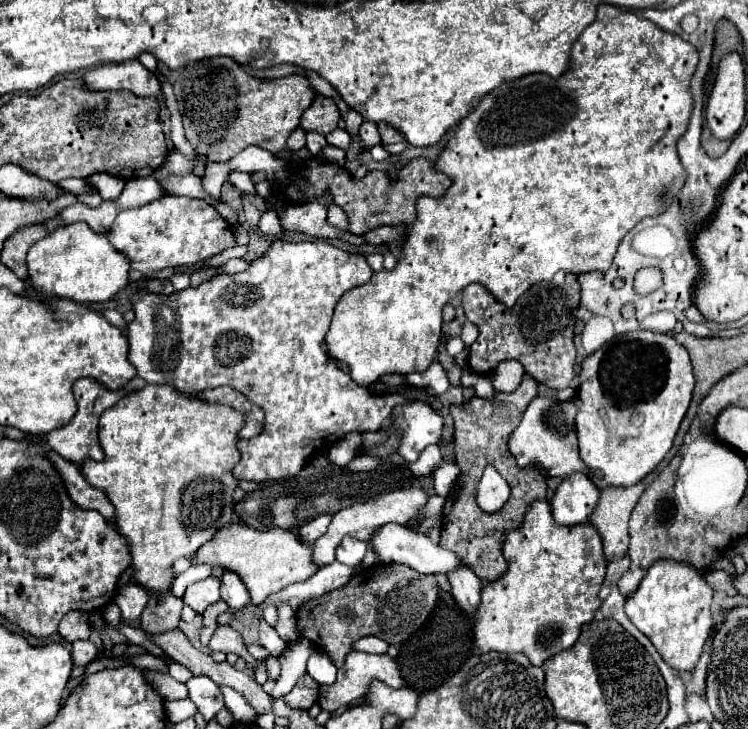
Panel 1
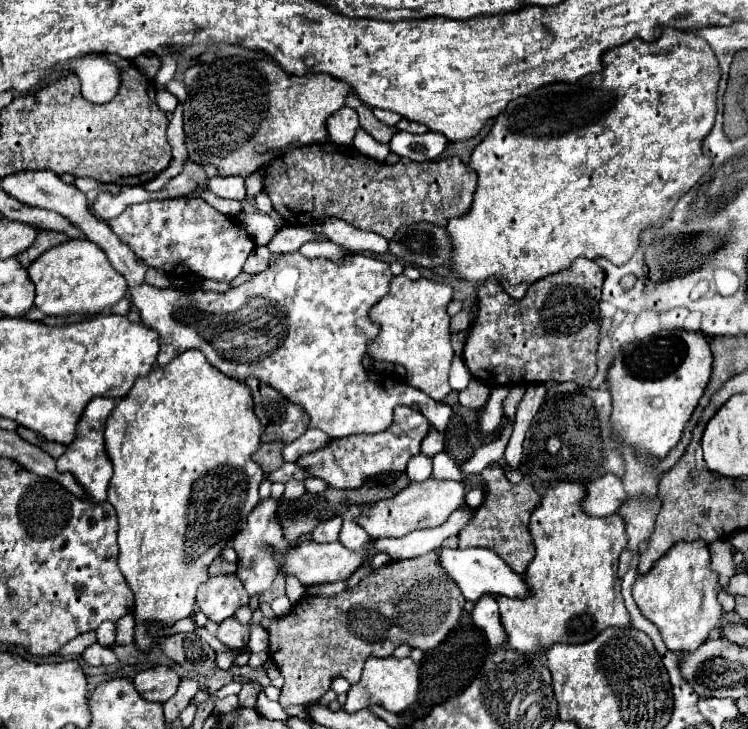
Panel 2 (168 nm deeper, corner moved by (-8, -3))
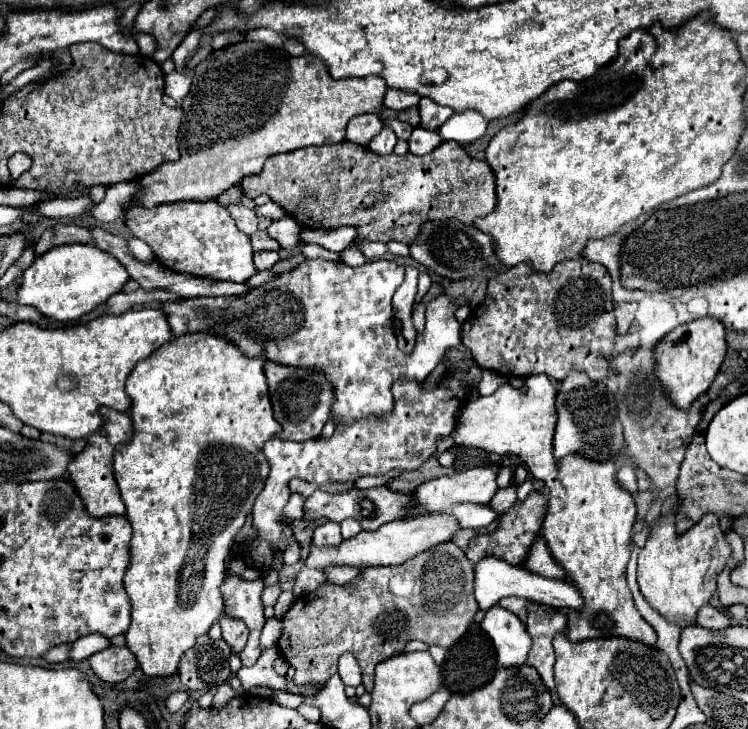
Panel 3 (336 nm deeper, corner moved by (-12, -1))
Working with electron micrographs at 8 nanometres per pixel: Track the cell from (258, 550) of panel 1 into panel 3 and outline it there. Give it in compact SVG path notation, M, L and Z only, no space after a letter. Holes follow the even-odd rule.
M434 514L428 518L412 518L412 520L392 520L380 526L374 532L360 532L356 538L342 540L340 546L312 546L310 556L304 560L308 568L324 570L328 566L398 566L406 560L418 556L420 552L430 550L432 546L450 540L456 534L458 526L450 514Z

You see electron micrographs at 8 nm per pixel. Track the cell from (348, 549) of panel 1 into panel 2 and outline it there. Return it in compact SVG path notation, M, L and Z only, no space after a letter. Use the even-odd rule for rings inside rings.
M344 520L342 530L340 530L340 542L350 548L350 550L360 550L366 542L368 542L368 532L364 532L364 528L360 528L360 524L356 524L354 520Z

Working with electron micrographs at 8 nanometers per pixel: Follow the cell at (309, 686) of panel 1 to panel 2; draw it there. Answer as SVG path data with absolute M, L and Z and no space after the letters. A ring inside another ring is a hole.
M436 550L426 556L418 556L412 560L396 560L388 566L382 566L368 574L358 588L346 590L336 596L314 596L306 594L292 606L292 610L282 618L262 618L260 626L270 636L270 658L278 666L280 674L286 678L280 694L280 704L284 708L298 708L308 702L320 700L332 686L334 678L346 678L350 684L356 684L362 676L362 668L366 658L378 656L388 658L400 644L408 644L420 650L434 650L448 632L458 624L460 614L464 610L464 596L454 580L444 576L444 568L440 568L440 560L436 560Z

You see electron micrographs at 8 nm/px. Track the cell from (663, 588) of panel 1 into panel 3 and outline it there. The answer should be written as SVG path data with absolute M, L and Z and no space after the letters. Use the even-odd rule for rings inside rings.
M706 514L696 526L676 536L672 524L652 528L638 556L638 584L646 602L672 624L696 624L698 610L716 594L716 578L730 558L730 546L714 514Z

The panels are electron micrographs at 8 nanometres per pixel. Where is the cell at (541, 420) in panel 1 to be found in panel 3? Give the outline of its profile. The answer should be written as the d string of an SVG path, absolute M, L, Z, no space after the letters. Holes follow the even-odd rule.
M570 370L570 374L560 382L556 394L556 430L554 430L554 458L564 458L568 454L580 454L596 462L608 462L610 458L618 464L632 466L636 470L636 480L640 490L650 488L650 480L642 468L638 468L626 454L626 442L622 438L622 426L616 414L614 394L604 386L604 382L594 382L586 374Z

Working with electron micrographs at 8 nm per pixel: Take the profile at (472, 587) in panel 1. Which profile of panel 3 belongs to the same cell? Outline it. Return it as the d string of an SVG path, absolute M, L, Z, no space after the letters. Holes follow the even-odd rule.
M496 604L484 614L480 626L494 642L498 664L502 666L526 664L532 640L528 638L526 626L520 622L520 618L516 618L512 612Z

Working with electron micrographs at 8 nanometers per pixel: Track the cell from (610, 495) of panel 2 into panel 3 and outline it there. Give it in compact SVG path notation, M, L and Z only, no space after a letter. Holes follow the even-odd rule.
M620 466L616 472L616 482L620 484L620 488L628 490L630 494L638 492L638 484L636 484L636 474L630 466Z

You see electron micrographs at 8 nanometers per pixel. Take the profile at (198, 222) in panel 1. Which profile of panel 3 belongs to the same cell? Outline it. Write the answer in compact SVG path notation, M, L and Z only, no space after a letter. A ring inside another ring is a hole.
M184 200L158 204L154 208L136 204L128 208L124 216L128 230L136 238L144 240L152 248L156 258L174 272L228 282L246 282L252 274L256 274L256 268L252 268L254 250L250 246L250 238L236 228L226 208L216 200Z

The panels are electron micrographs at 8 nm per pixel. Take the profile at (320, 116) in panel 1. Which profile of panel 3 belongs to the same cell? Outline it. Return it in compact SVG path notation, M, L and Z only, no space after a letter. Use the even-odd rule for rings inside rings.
M368 112L368 114L360 114L356 118L352 118L346 126L346 140L356 142L360 146L366 146L380 130L382 130L382 120L376 118L376 114Z

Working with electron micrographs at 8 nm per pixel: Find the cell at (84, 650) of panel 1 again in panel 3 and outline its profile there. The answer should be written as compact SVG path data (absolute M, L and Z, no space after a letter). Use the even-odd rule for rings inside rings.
M108 646L106 650L92 654L88 662L96 672L96 676L110 684L124 682L136 668L134 654L128 648L118 648L118 646Z

